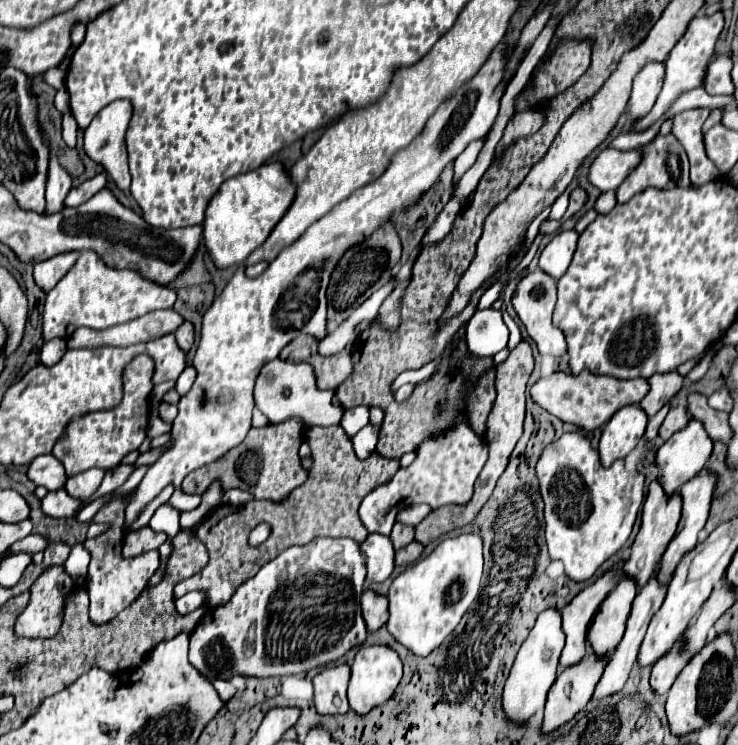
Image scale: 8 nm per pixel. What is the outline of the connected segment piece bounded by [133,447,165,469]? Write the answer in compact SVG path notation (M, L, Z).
M161 447L161 449L153 449L153 451L145 451L145 453L141 453L139 457L137 457L137 461L133 463L133 467L137 469L137 467L141 467L141 465L151 465L151 463L155 463L157 461L157 457L161 455L165 451L165 447Z

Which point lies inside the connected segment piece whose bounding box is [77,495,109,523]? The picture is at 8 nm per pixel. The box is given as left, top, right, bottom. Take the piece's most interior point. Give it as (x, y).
(87, 514)

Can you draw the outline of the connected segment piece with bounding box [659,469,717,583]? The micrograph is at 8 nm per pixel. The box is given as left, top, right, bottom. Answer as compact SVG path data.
M705 469L701 471L701 475L695 475L689 483L685 483L681 487L681 497L683 497L683 515L681 515L681 521L679 521L679 527L677 527L677 533L675 537L671 539L667 551L663 553L663 559L661 559L661 569L659 569L659 581L661 583L669 583L677 563L681 561L681 557L685 553L689 553L695 545L697 545L697 537L699 537L699 531L705 527L705 521L707 521L707 515L709 515L709 505L711 505L711 499L713 499L713 491L717 487L717 473Z

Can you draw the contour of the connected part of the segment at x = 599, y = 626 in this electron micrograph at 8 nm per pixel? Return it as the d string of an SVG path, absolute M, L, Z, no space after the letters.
M625 577L597 609L587 629L587 639L597 655L611 655L617 649L617 643L625 633L625 623L637 591L637 583L631 577Z

